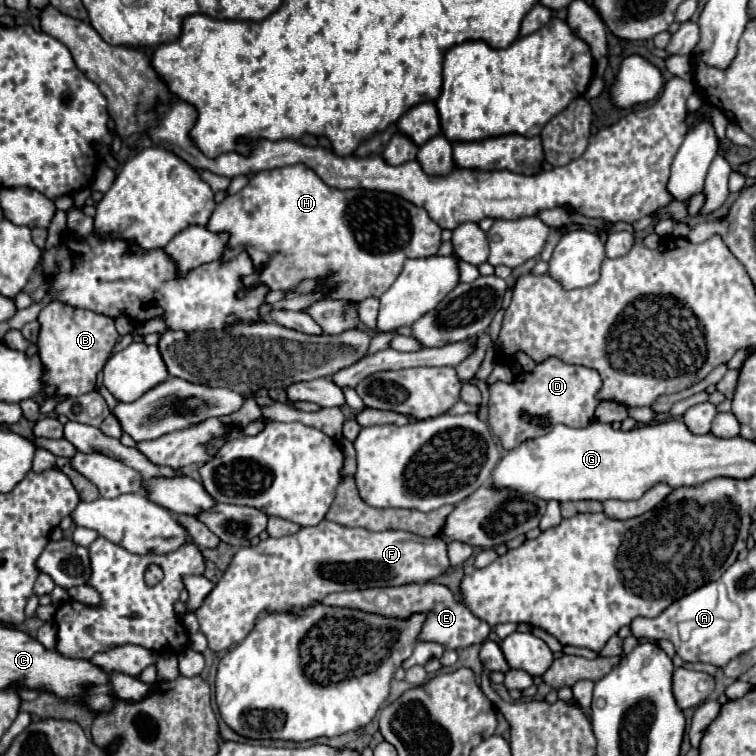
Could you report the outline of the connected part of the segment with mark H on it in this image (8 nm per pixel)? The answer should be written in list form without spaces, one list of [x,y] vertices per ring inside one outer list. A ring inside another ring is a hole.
[[[302,164],[254,174],[238,194],[226,196],[222,204],[216,206],[208,228],[212,228],[212,232],[230,234],[230,242],[222,254],[224,260],[230,260],[236,252],[248,252],[256,264],[268,264],[268,268],[260,272],[260,280],[272,284],[272,290],[288,290],[306,278],[318,278],[332,272],[330,282],[338,284],[332,298],[356,302],[380,298],[402,272],[406,258],[434,256],[442,244],[440,226],[424,208],[388,192],[332,188]]]

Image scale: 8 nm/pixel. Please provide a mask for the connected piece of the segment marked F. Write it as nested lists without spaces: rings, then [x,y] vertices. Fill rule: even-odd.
[[[322,520],[318,526],[302,528],[296,534],[282,538],[266,538],[256,546],[248,546],[236,552],[228,570],[208,594],[208,600],[196,610],[200,632],[208,640],[208,648],[214,652],[228,650],[240,644],[254,628],[260,612],[282,612],[290,608],[304,608],[312,602],[320,602],[332,592],[366,590],[372,586],[400,586],[410,582],[430,582],[448,570],[446,542],[440,538],[422,538],[412,532],[384,530],[370,532],[366,528],[344,528],[336,522]]]

